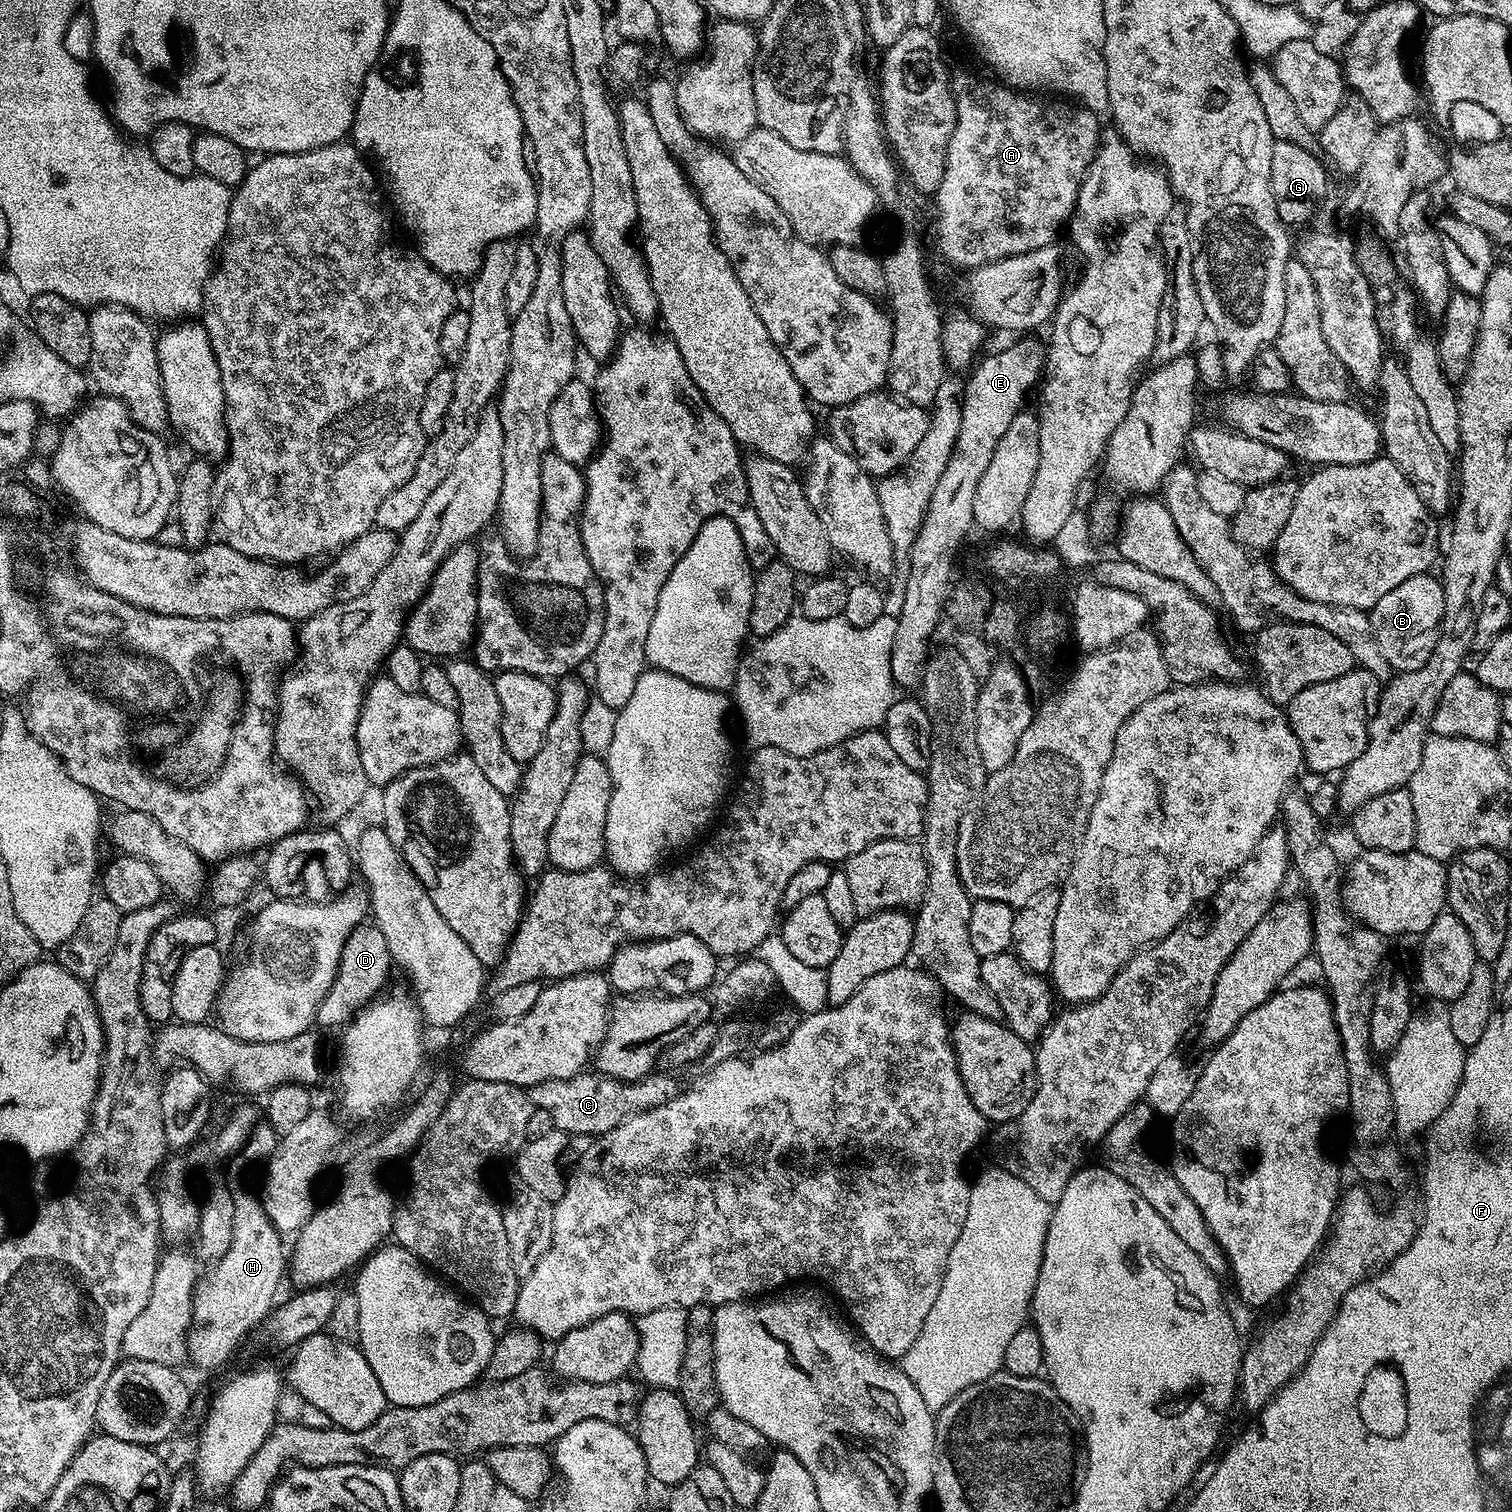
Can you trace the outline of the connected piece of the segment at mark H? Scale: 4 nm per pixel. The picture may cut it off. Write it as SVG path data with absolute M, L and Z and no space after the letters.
M238 1186L232 1188L234 1198L234 1242L222 1258L211 1265L208 1273L201 1275L196 1282L196 1297L192 1307L192 1325L188 1331L188 1358L200 1368L220 1368L236 1352L236 1347L244 1340L244 1335L260 1327L277 1303L276 1291L280 1279L286 1276L286 1244L282 1235L271 1224L263 1210L261 1197L254 1191L247 1192Z

